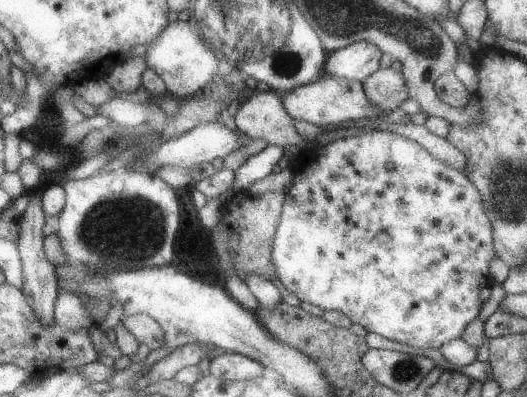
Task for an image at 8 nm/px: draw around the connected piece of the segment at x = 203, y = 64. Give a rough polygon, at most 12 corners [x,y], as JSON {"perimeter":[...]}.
{"perimeter":[[176,19],[148,44],[174,98],[194,97],[220,58]]}

